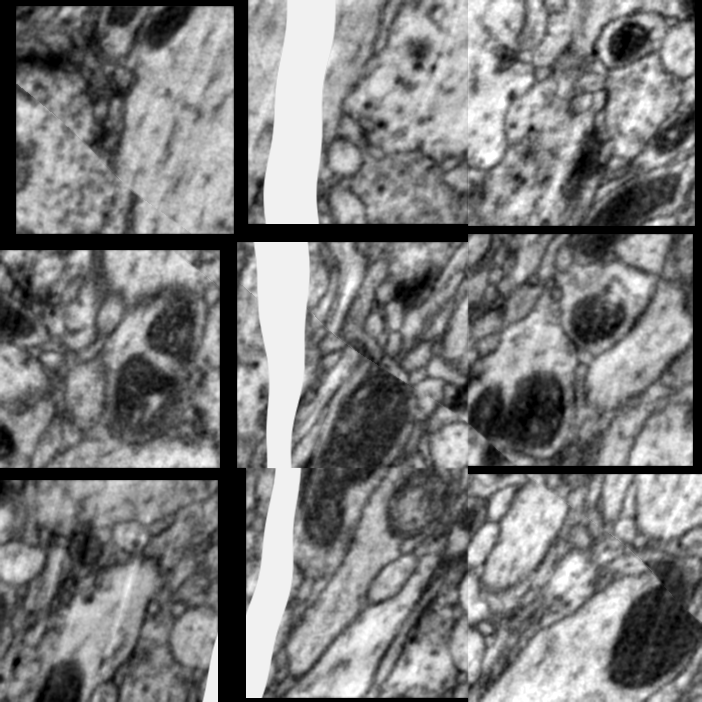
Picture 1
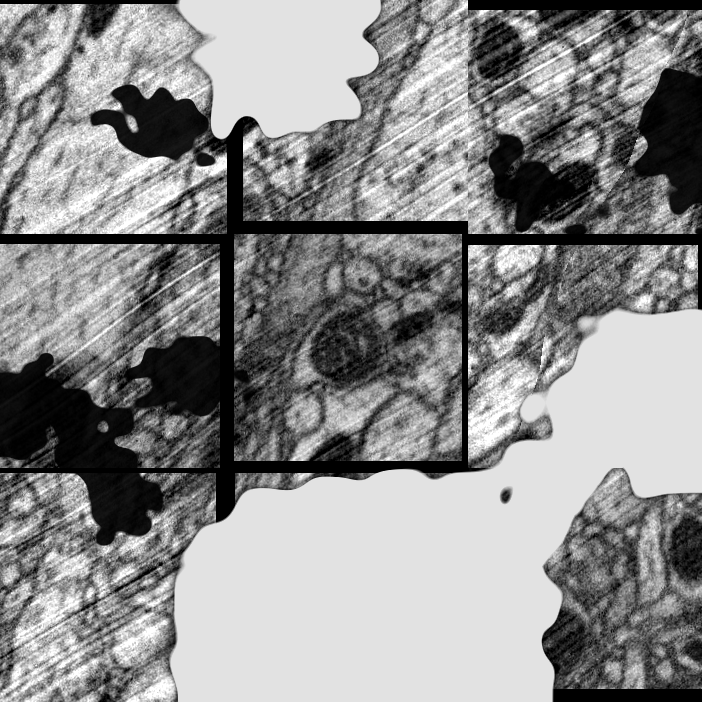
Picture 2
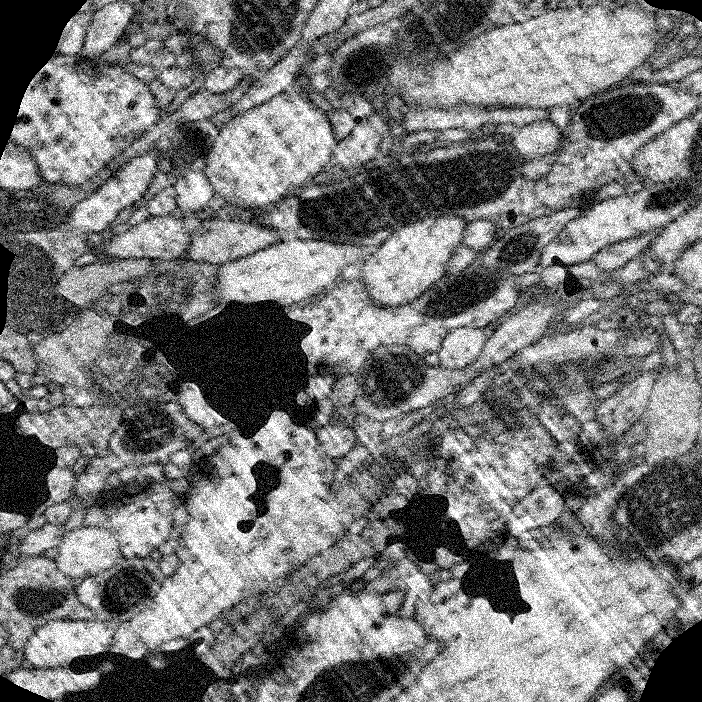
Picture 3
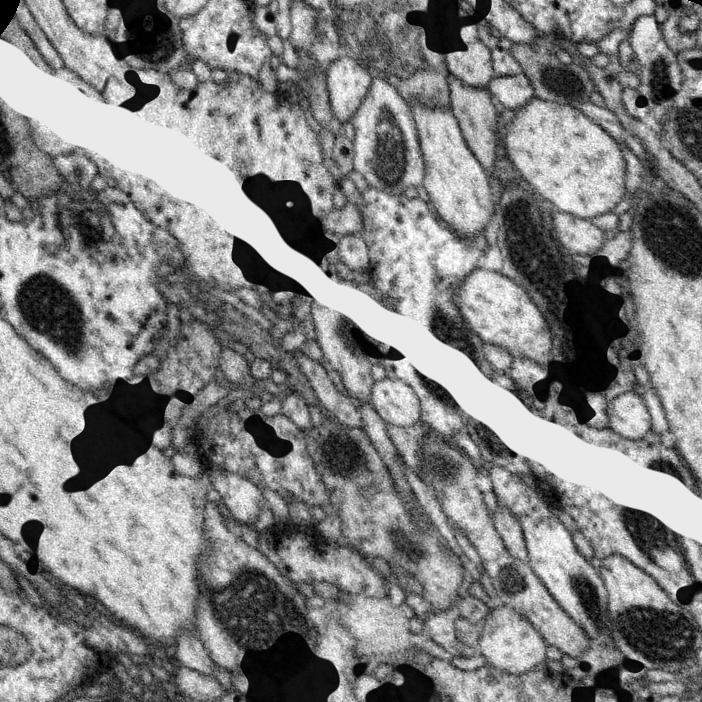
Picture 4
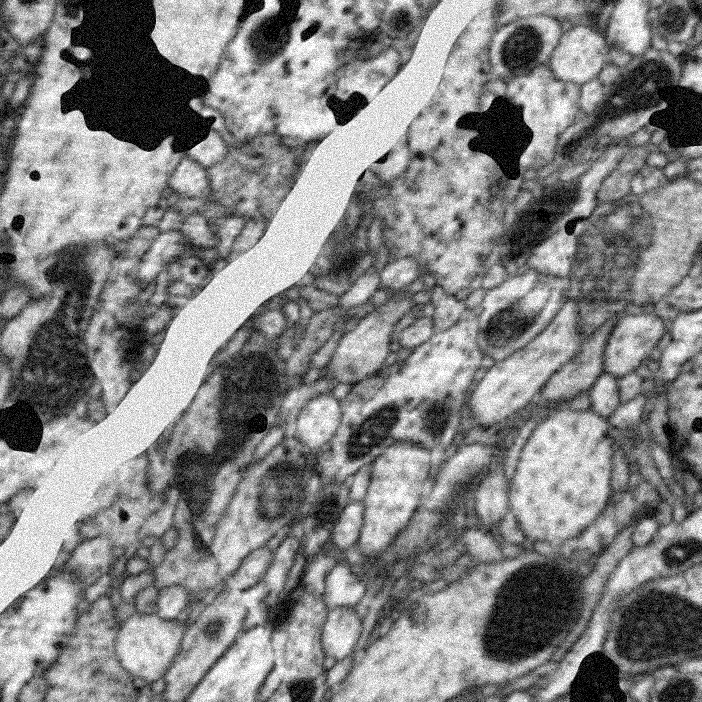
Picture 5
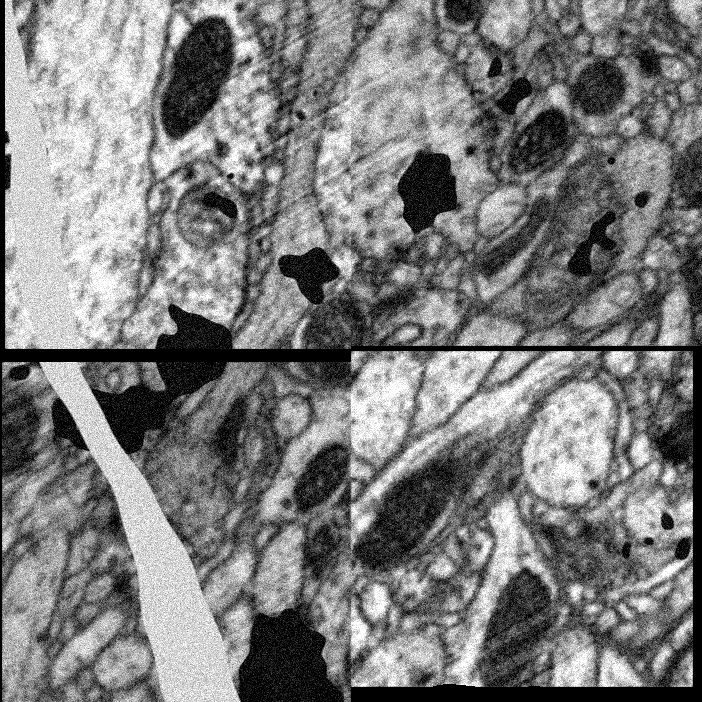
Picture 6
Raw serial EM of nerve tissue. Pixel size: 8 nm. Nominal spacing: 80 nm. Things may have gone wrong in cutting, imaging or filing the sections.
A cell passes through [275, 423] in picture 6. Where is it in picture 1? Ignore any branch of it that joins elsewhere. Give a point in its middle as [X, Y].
[453, 448]

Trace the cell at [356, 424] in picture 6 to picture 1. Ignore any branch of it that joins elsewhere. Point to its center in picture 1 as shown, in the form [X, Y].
[539, 511]

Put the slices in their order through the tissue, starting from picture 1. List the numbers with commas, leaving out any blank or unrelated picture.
1, 5, 4, 3, 2, 6

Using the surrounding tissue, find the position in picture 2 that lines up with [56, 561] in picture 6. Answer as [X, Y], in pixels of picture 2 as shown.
[88, 547]

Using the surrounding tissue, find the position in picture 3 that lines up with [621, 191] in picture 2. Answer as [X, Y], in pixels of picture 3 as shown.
[127, 376]

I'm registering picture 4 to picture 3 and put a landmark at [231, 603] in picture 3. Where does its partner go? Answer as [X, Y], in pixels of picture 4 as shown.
[123, 192]

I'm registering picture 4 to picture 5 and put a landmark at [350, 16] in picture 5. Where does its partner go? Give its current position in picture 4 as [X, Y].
[56, 216]

